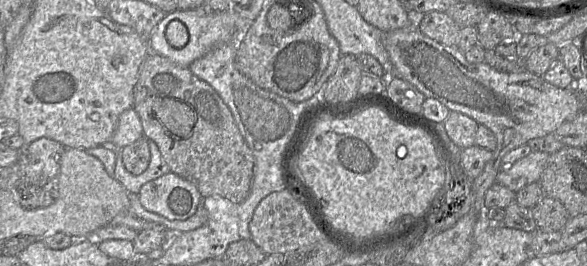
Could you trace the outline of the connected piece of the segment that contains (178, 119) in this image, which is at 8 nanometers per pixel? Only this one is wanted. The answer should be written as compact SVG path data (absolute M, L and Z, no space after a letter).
M163 100L156 117L171 134L180 138L188 138L196 122L191 106L178 100Z

